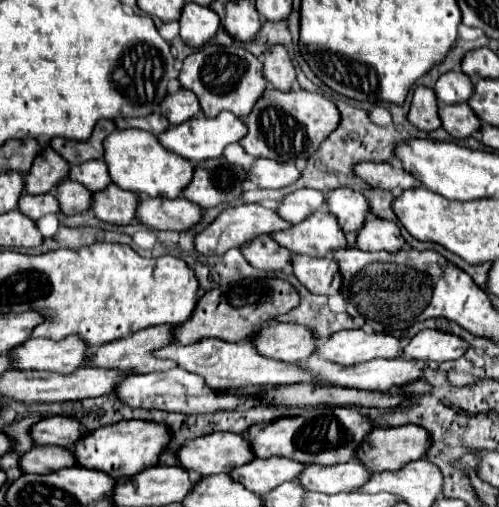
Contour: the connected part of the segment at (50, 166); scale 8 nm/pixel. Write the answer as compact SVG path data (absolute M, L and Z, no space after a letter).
M47 148L35 158L33 168L25 176L25 190L29 194L53 192L63 180L67 180L67 172L69 164L51 148Z

